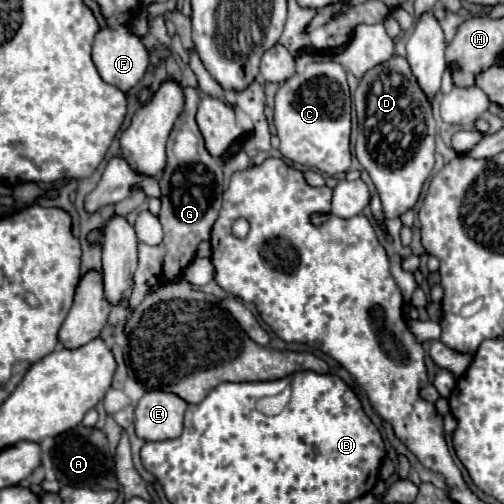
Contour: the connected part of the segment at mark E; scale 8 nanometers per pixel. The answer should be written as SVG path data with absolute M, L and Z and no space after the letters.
M148 391L134 409L136 435L144 441L176 439L182 433L182 417L188 403L174 393Z

